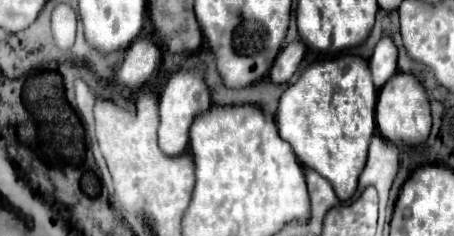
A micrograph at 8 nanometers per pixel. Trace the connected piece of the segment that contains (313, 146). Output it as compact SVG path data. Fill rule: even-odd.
M340 54L330 61L312 63L280 97L276 113L280 137L292 145L294 155L304 167L316 169L332 183L342 201L354 195L358 177L366 165L368 145L376 131L374 105L376 87L370 67L358 55Z

